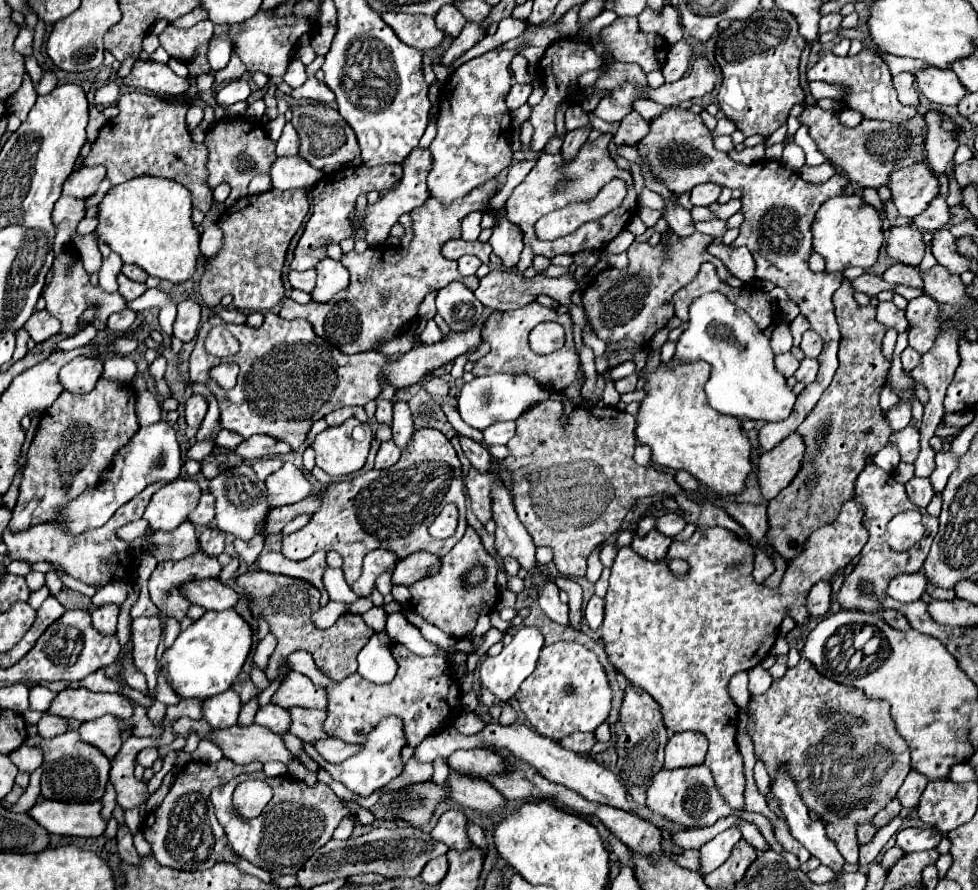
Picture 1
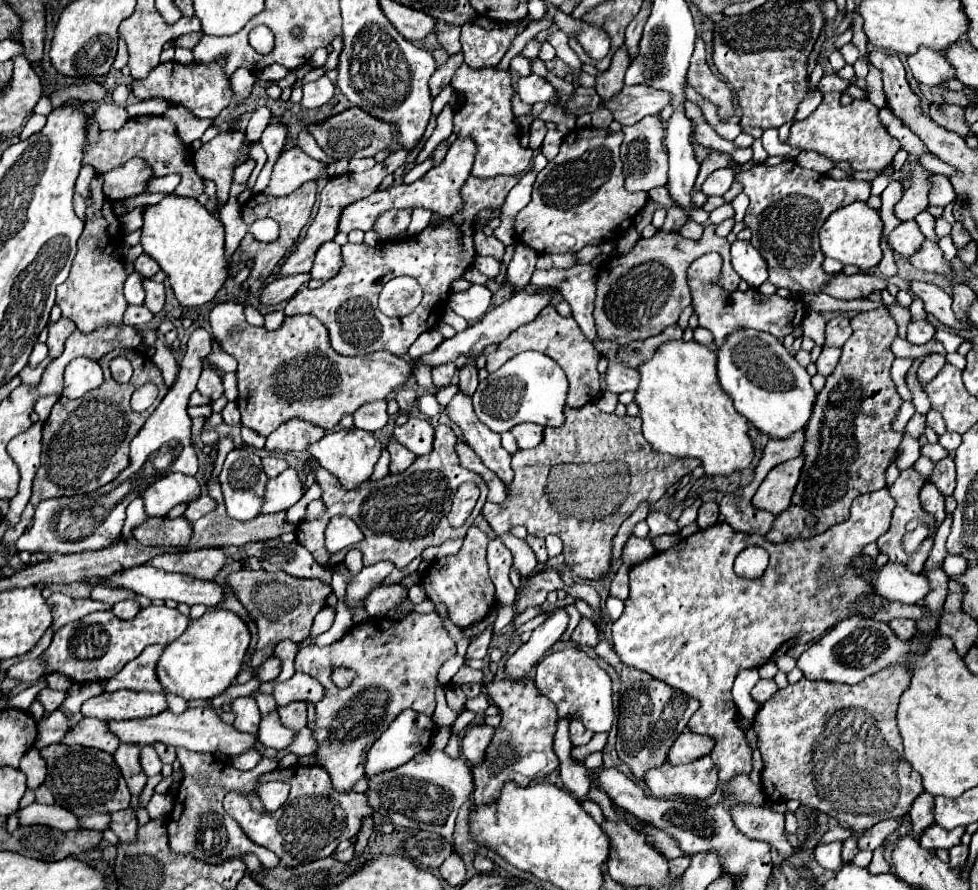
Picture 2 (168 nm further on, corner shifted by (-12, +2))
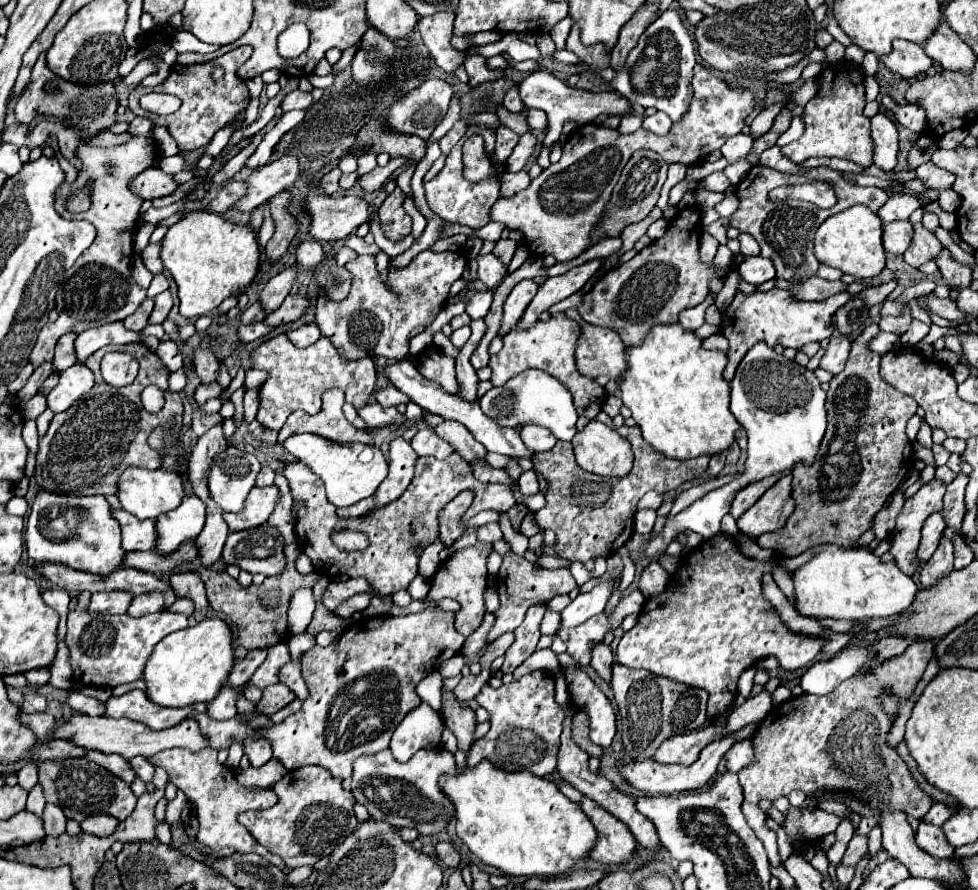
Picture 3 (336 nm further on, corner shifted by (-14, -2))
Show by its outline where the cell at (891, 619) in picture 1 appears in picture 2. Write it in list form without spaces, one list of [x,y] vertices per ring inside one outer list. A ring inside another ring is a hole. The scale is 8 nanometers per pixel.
[[[892,619],[890,627],[900,639],[910,639],[916,635],[916,621],[912,619]]]

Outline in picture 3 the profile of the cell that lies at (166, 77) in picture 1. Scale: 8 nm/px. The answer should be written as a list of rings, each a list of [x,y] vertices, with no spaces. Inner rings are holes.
[[[244,45],[244,47],[238,47],[238,49],[218,57],[214,61],[208,61],[208,63],[200,63],[200,65],[178,65],[176,63],[176,65],[172,65],[172,73],[170,73],[168,81],[164,85],[158,85],[158,87],[146,89],[146,91],[160,91],[160,93],[176,95],[182,101],[182,107],[174,115],[160,117],[160,115],[154,115],[150,111],[144,111],[140,107],[140,103],[138,103],[140,97],[142,97],[142,91],[144,91],[142,85],[134,87],[134,91],[130,93],[130,109],[132,109],[134,115],[148,117],[154,125],[166,127],[170,131],[170,135],[176,139],[180,153],[182,151],[200,149],[200,147],[210,143],[210,139],[214,137],[216,131],[220,131],[222,127],[232,125],[232,121],[244,117],[246,107],[250,103],[250,93],[248,93],[246,83],[236,75],[236,69],[250,59],[252,51],[254,49],[250,45]],[[214,67],[222,67],[224,69],[224,77],[222,79],[212,79]]]

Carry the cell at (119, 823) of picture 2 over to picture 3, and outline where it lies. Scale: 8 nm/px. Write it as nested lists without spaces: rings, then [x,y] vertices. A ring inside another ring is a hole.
[[[90,815],[90,819],[84,819],[80,823],[80,829],[82,829],[82,833],[90,833],[96,837],[108,837],[114,833],[118,823],[120,821],[110,815]]]

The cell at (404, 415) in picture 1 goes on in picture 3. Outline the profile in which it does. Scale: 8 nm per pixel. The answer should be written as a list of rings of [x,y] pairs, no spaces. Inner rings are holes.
[[[388,385],[388,387],[384,387],[384,389],[378,389],[376,393],[374,393],[374,399],[382,405],[382,407],[388,407],[388,405],[400,405],[400,403],[408,403],[410,399],[402,393],[402,391],[398,391],[396,387],[392,387],[392,385]]]

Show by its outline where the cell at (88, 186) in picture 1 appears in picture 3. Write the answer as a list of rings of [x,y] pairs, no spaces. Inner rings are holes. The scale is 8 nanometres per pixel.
[[[150,167],[144,173],[140,173],[132,181],[132,191],[140,195],[142,199],[154,199],[154,197],[164,197],[170,195],[178,189],[178,183],[174,181],[172,175],[166,175],[158,167]]]

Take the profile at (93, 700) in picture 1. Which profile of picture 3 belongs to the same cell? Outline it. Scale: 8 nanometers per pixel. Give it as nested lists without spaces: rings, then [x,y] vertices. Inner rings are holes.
[[[130,691],[122,697],[112,697],[106,703],[106,717],[126,717],[130,721],[138,721],[148,725],[150,729],[168,729],[186,719],[194,707],[184,709],[168,709],[152,703],[142,691]]]

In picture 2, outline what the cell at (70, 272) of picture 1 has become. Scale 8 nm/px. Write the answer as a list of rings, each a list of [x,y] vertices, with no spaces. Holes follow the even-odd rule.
[[[94,177],[90,183],[92,191],[92,207],[86,209],[84,230],[78,240],[78,250],[70,275],[64,283],[56,289],[56,305],[62,309],[62,315],[76,323],[80,333],[92,333],[108,323],[122,325],[122,313],[126,311],[128,303],[122,295],[122,287],[126,281],[124,261],[116,261],[114,249],[120,245],[120,221],[112,211],[112,203],[102,195],[102,179]]]

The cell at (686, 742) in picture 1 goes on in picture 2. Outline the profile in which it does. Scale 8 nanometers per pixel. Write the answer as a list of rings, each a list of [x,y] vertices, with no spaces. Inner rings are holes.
[[[684,731],[676,739],[676,743],[672,745],[672,749],[668,753],[668,763],[680,765],[680,763],[688,763],[688,761],[700,759],[704,755],[710,755],[712,747],[714,747],[714,739],[712,737]]]

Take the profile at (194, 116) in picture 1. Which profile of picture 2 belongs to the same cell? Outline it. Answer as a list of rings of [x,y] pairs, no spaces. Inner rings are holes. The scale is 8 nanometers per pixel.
[[[171,107],[164,116],[174,123],[184,143],[192,143],[200,139],[204,131],[212,125],[212,119],[196,119],[196,115],[192,115],[192,111],[188,111],[186,107]]]

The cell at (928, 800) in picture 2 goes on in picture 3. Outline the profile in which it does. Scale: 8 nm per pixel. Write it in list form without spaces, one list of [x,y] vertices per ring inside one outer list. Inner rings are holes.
[[[920,821],[918,833],[916,833],[916,845],[926,851],[932,857],[938,859],[950,859],[954,853],[954,847],[950,847],[950,843],[946,843],[946,835],[938,825],[928,825]]]

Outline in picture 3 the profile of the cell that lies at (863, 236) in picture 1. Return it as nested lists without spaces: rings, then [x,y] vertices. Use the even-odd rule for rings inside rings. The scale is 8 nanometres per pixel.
[[[854,205],[842,213],[836,213],[818,227],[814,253],[822,265],[836,267],[856,279],[874,277],[886,267],[886,251],[882,247],[882,221],[864,205]]]

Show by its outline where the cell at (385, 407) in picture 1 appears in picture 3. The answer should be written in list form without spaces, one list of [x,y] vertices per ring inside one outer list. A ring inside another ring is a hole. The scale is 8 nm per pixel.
[[[426,427],[422,431],[416,433],[416,437],[412,439],[412,447],[414,451],[422,457],[422,455],[432,455],[436,459],[446,459],[448,455],[454,453],[454,447],[450,447],[450,443],[446,443],[444,439],[440,439],[432,427]]]

